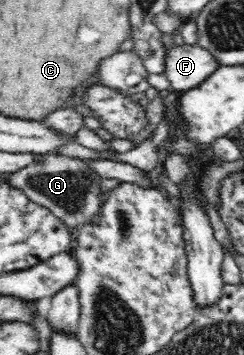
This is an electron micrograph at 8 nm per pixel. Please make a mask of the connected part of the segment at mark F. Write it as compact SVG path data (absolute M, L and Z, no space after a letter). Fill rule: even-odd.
M176 45L165 53L164 77L168 80L167 96L172 97L202 83L219 63L207 50L194 45Z

